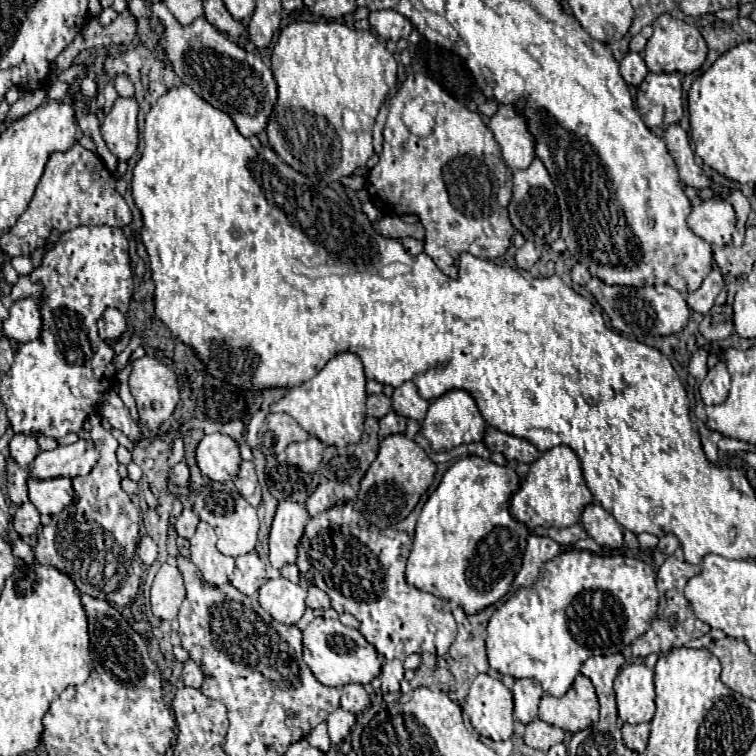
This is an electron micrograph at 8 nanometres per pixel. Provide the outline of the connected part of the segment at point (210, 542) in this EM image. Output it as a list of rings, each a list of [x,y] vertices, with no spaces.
[[[199,523],[195,537],[191,543],[191,555],[189,559],[197,565],[197,569],[203,573],[203,579],[211,585],[223,585],[229,583],[229,557],[221,555],[215,547],[215,531],[207,523]]]

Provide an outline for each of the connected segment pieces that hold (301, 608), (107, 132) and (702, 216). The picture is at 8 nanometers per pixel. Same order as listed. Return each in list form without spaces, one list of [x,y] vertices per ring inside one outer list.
[[[285,577],[267,579],[259,589],[261,607],[279,623],[295,625],[305,613],[307,589]]]
[[[117,97],[111,111],[105,115],[101,135],[109,151],[119,161],[129,161],[137,151],[137,113],[139,103],[133,97]]]
[[[707,199],[701,205],[693,207],[687,223],[695,235],[699,235],[711,245],[721,247],[731,243],[737,217],[731,203]]]

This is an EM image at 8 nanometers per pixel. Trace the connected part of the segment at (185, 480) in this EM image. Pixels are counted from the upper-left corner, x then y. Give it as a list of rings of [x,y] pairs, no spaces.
[[[185,461],[177,463],[175,467],[171,467],[169,471],[169,483],[177,485],[177,487],[187,487],[189,485],[189,467]]]

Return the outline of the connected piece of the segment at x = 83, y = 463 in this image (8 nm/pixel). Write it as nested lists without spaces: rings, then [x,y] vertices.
[[[79,439],[73,445],[57,447],[53,451],[39,451],[33,459],[29,473],[33,479],[55,479],[55,477],[77,477],[87,475],[97,463],[99,453],[93,441]]]

